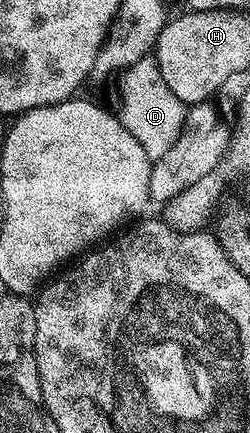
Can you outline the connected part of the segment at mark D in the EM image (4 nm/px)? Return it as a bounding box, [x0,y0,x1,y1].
[117,55,188,162]

